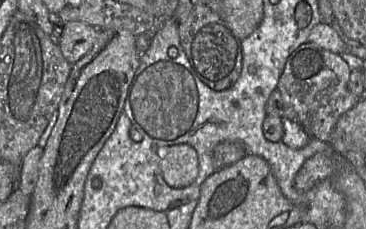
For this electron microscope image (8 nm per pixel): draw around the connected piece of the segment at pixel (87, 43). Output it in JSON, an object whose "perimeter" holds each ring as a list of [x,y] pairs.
{"perimeter":[[[84,22],[64,23],[57,43],[67,62],[73,66],[87,55],[97,40],[98,31],[97,28]]]}

